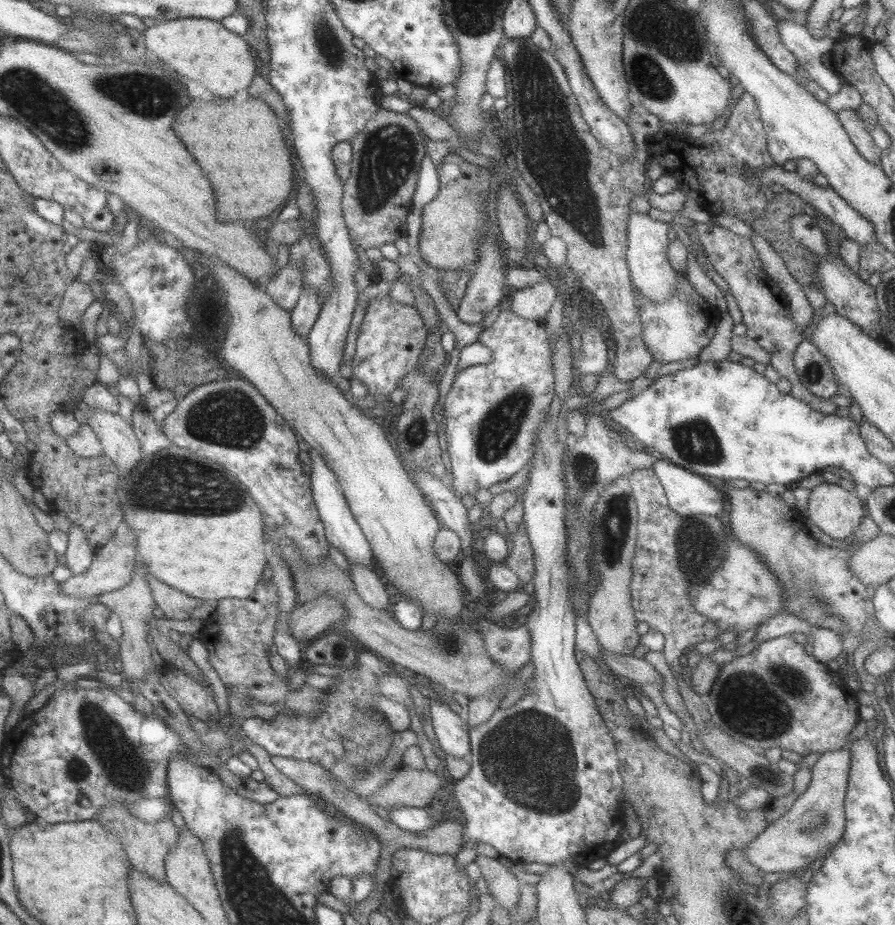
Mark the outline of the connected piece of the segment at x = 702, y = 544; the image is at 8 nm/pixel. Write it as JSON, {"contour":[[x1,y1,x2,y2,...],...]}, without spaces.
{"contour":[[651,468,633,470,633,473,627,476,627,482,632,490,638,514,635,551,630,562,630,605,637,621,645,622,649,631,663,635,663,656,673,672,687,712,697,730,703,732,712,727,710,714,704,697,693,692,691,684,686,684,678,675,683,672,681,650,685,647,693,648,695,644,704,640,715,639,721,632,702,614,693,610,688,598,688,588,696,582,709,581,710,574,718,569,727,552,725,538,728,532,721,532,721,522,715,516,675,514,668,507,664,490]]}

